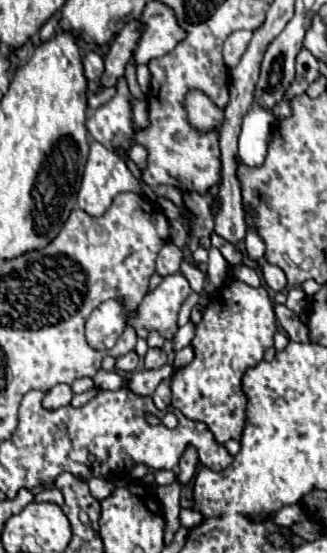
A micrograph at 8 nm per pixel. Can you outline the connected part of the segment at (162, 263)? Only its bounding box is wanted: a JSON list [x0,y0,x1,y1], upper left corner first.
[156,242,182,278]

